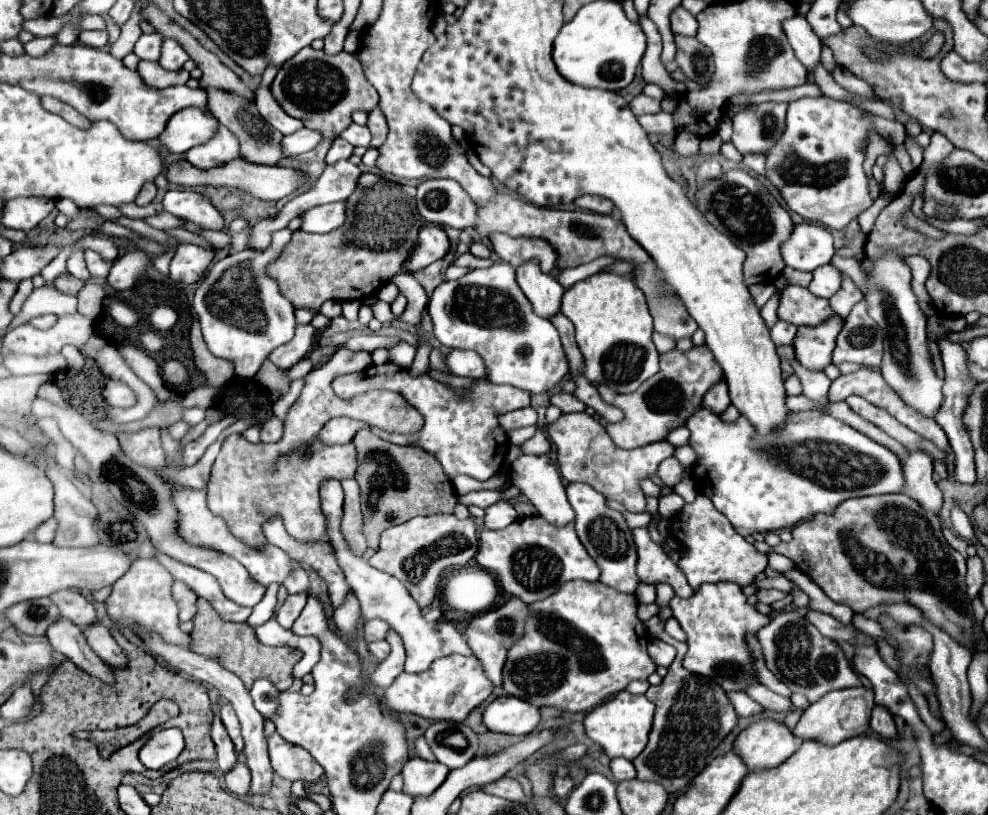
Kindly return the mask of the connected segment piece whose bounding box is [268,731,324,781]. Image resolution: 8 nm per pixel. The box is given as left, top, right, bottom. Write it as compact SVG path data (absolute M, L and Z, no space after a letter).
M276 731L268 737L268 753L274 771L284 779L316 781L324 773L316 759L304 747L288 743Z

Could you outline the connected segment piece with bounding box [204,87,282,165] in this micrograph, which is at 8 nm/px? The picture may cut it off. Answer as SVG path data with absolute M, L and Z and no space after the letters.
M216 87L204 89L208 95L208 109L220 119L224 127L228 127L240 141L240 155L248 159L250 163L262 163L262 165L278 165L282 161L282 147L280 139L282 133L262 119L262 115L256 109L256 103L252 99L240 99L240 95L232 95L230 91L220 91Z

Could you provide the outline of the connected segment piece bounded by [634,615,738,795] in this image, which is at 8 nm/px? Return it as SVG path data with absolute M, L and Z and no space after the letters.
M656 617L644 623L652 637L658 637L678 649L674 663L668 667L668 675L656 687L646 691L646 697L656 705L654 725L650 731L650 741L640 757L634 759L634 767L638 771L640 781L660 783L670 795L684 793L692 779L704 769L704 757L712 753L720 741L736 727L738 715L724 693L724 689L704 675L696 675L682 667L682 659L686 655L686 643L672 639L664 631L664 623Z

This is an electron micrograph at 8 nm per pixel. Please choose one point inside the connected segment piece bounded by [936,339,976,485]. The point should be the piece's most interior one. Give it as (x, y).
(958, 387)

